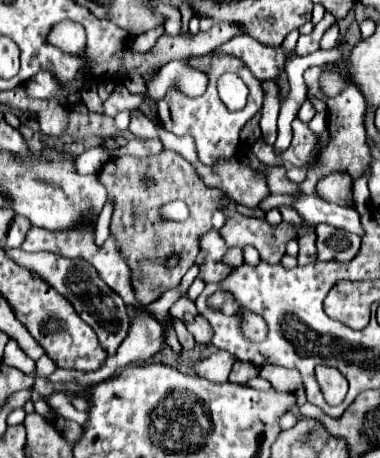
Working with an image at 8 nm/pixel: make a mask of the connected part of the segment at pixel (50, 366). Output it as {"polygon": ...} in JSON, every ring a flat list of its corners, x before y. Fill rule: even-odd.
{"polygon":[[45,354,45,356,41,356,35,364,37,364,37,374,41,374,41,376,49,376,49,374,51,374,51,372,55,372,55,368,57,368,57,366,55,366,55,362,53,362,47,354]]}

